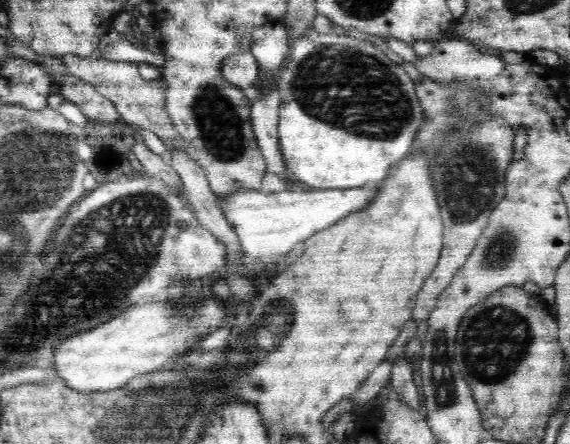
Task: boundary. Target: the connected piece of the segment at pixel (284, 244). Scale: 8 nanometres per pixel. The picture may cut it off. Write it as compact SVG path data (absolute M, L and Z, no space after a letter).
M370 184L363 187L350 189L291 189L287 188L280 192L263 194L260 190L237 190L227 198L218 198L217 205L223 211L227 221L231 223L235 235L239 237L241 247L245 250L245 268L249 272L261 272L275 268L282 258L291 252L297 243L306 241L312 234L335 224L345 215L360 211L372 199L372 196L379 188L379 184Z

